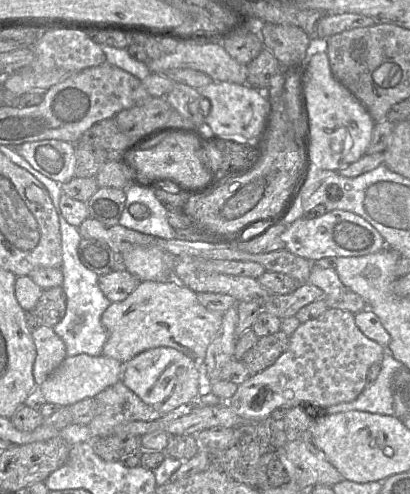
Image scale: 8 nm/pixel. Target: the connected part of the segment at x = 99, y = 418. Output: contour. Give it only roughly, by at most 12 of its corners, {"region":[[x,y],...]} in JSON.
{"region":[[121,380],[93,398],[93,438],[162,416]]}

